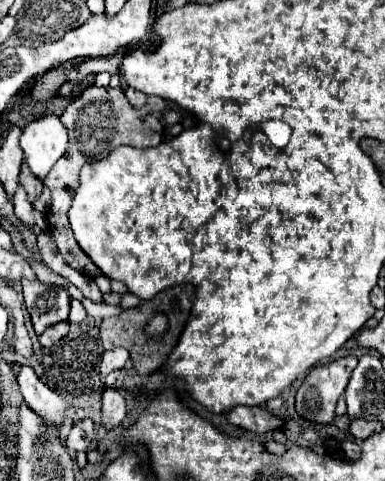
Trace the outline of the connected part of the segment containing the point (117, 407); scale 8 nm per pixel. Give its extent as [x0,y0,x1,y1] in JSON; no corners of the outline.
[100,387,126,431]

